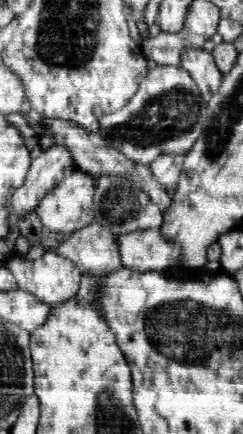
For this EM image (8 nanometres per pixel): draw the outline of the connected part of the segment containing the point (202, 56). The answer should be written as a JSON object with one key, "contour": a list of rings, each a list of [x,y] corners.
{"contour":[[[187,46],[182,51],[180,65],[195,80],[205,102],[208,102],[219,91],[223,75],[222,71],[219,71],[212,53],[205,52],[202,47]]]}

